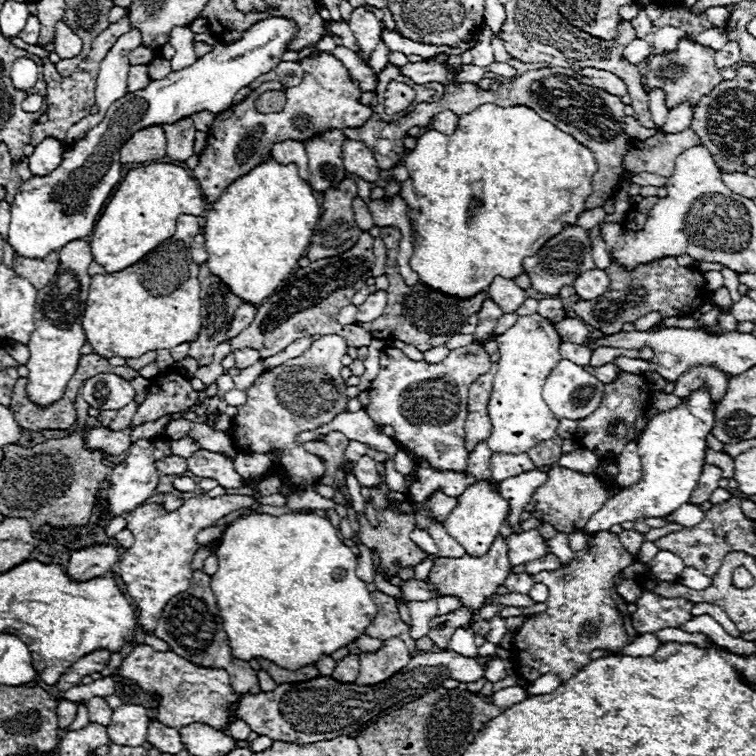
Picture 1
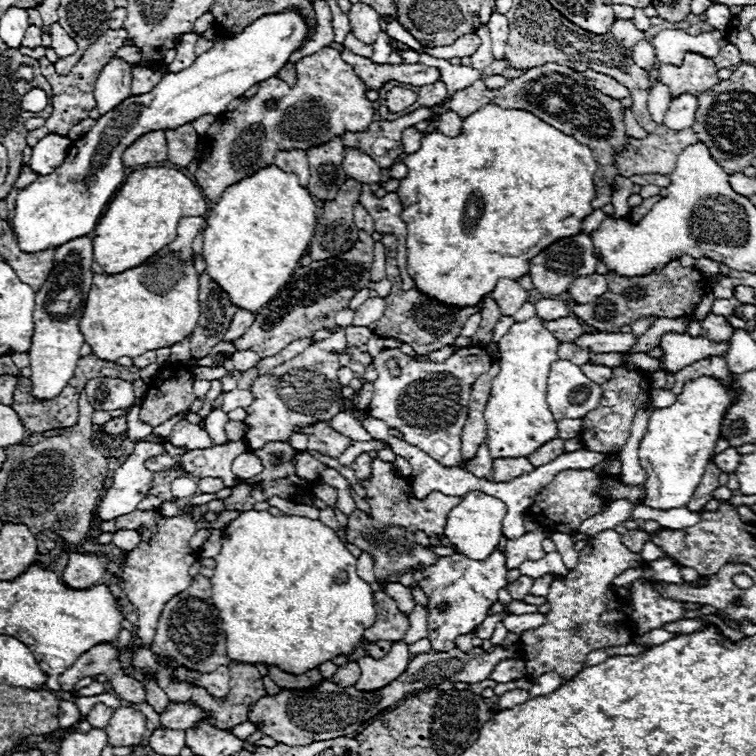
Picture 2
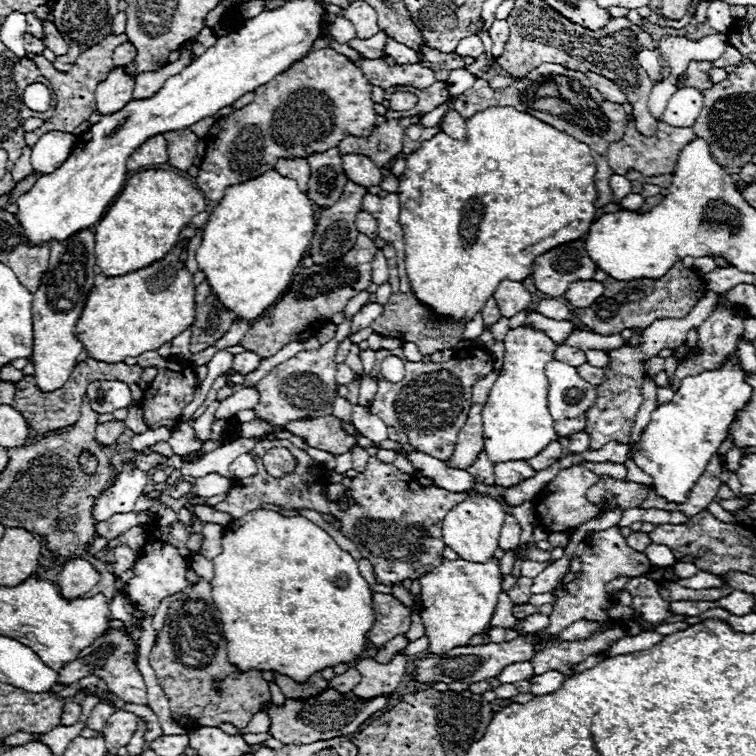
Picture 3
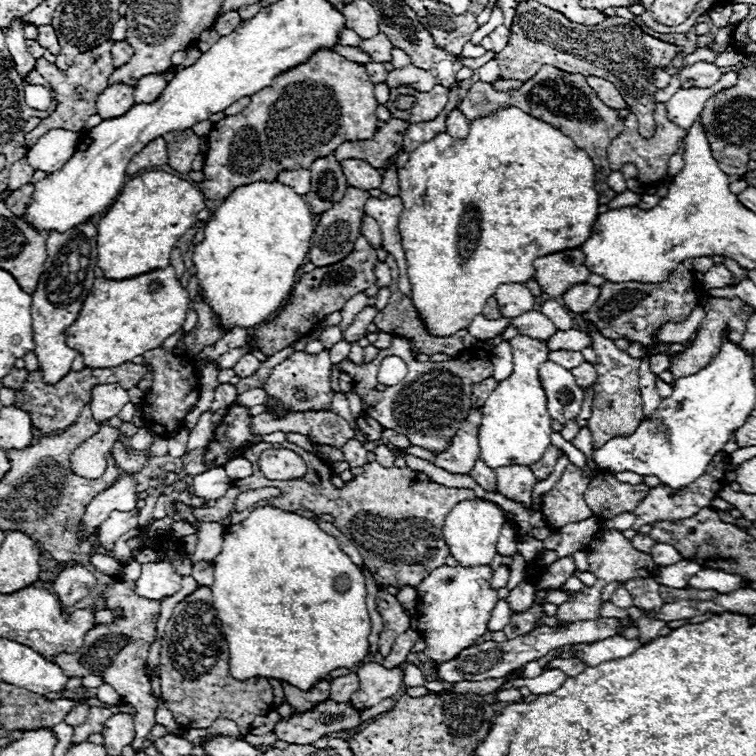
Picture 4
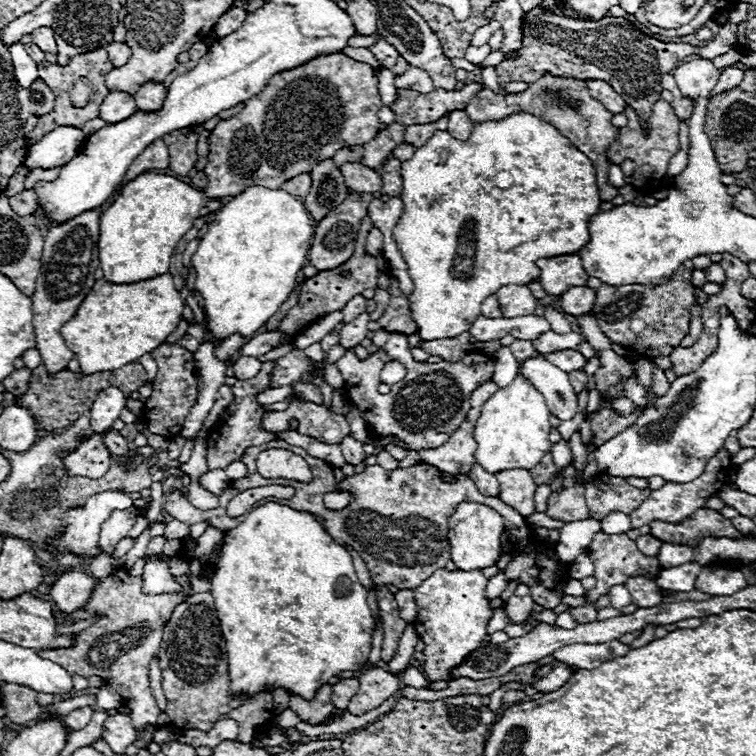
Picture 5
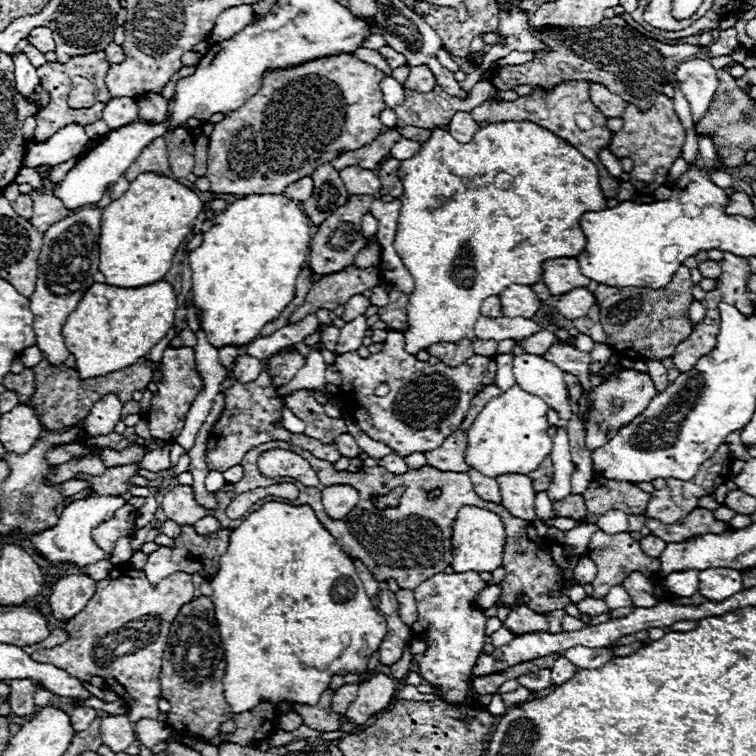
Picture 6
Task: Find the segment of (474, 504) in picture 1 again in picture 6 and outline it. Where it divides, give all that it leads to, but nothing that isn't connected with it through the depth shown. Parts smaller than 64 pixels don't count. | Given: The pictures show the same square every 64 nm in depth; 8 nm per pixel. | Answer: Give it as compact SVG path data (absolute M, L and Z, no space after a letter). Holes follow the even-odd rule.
M464 506L460 508L456 520L454 520L454 532L452 532L452 568L454 572L494 572L502 566L504 560L504 546L506 546L506 532L500 516L494 512L476 508L476 506Z

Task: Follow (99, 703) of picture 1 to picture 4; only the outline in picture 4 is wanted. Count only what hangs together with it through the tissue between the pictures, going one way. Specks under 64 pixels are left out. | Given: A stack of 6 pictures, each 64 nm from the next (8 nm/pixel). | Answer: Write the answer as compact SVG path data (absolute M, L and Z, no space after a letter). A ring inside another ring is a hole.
M92 706L88 720L80 726L74 728L74 736L72 736L72 744L78 744L78 738L84 740L88 734L100 734L104 728L104 722L108 720L108 716L112 716L112 710L106 706Z

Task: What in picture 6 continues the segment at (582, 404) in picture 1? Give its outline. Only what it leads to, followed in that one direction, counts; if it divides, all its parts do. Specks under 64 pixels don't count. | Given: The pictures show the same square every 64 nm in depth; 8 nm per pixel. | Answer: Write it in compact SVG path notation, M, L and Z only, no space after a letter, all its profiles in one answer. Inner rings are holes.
M520 354L512 360L512 372L522 390L540 396L550 408L560 412L562 420L570 420L568 390L564 384L564 374L558 366L536 354Z

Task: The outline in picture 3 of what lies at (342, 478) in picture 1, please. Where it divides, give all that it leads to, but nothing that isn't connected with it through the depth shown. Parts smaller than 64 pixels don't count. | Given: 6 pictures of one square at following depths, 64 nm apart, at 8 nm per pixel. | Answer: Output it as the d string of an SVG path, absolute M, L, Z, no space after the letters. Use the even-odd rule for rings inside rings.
M336 416L292 420L284 430L304 438L312 448L322 448L332 454L344 454L356 442L354 436L342 428L342 420Z

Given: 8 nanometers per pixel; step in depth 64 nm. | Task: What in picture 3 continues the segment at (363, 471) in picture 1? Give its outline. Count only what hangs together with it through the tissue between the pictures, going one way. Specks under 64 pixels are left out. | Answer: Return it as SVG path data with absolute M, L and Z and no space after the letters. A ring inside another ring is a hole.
M358 444L352 446L352 464L354 464L354 470L362 472L366 468L366 462L368 462L368 452L364 448L360 448Z

